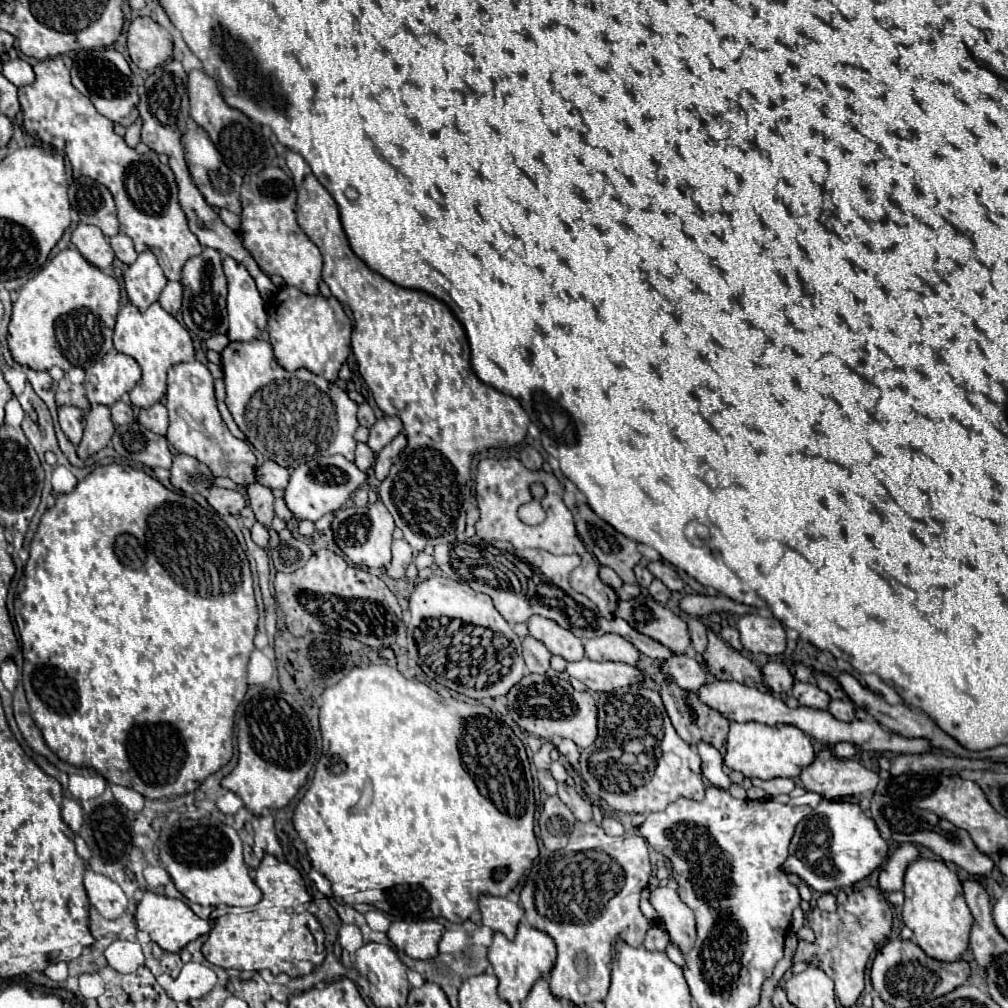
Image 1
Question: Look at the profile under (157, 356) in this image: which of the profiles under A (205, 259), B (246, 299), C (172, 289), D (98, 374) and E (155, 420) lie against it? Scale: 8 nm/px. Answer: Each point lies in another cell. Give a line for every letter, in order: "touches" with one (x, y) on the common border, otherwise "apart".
A: touches (185, 327)
B: apart
C: touches (166, 310)
D: touches (136, 363)
E: touches (152, 405)

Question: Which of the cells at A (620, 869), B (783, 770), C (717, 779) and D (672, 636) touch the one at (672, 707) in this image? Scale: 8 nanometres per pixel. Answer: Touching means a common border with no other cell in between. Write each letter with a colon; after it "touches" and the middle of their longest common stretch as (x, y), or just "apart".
A: apart
B: touches (727, 733)
C: touches (707, 742)
D: apart

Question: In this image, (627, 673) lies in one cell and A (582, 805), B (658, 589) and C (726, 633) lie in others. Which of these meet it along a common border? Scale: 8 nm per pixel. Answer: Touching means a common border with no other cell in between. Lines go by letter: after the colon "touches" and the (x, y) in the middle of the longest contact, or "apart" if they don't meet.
A: apart
B: apart
C: apart

